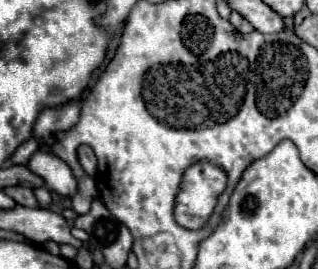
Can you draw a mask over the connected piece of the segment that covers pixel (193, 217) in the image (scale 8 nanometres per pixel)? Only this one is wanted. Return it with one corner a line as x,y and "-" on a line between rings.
193,161
183,173
175,197
175,221
193,231
205,227
225,187
227,177
223,169
217,169
217,165
209,161

